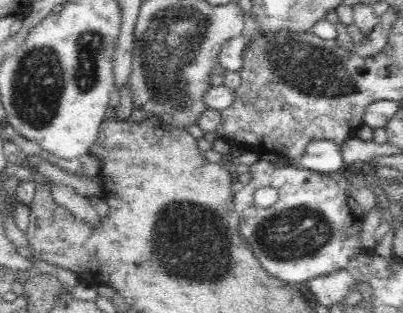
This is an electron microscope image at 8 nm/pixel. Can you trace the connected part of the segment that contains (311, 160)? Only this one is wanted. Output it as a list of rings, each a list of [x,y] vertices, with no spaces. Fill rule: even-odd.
[[[316,140],[310,142],[305,151],[301,153],[300,160],[283,161],[291,163],[298,169],[308,169],[320,174],[335,176],[345,170],[339,145],[332,140]]]

